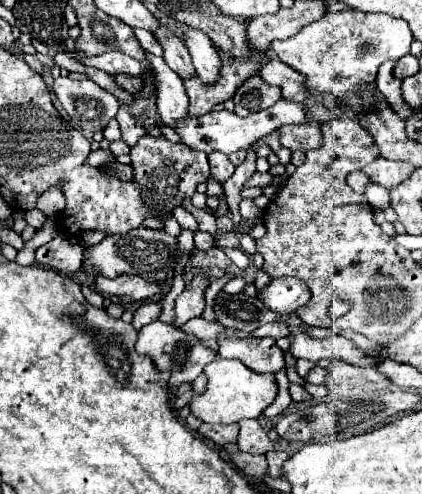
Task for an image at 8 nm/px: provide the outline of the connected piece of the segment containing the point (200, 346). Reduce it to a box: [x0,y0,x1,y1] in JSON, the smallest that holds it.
[136,321,218,389]

